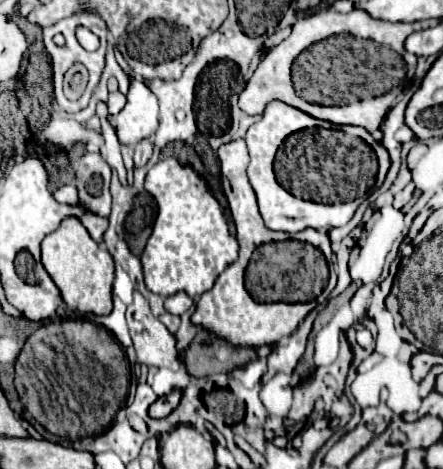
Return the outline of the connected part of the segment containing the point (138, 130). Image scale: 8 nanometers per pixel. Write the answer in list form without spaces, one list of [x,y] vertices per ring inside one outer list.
[[[133,76],[125,108],[113,118],[113,128],[123,146],[135,146],[143,138],[153,138],[159,124],[159,104],[143,78]]]

